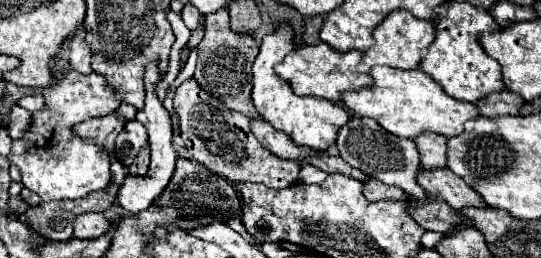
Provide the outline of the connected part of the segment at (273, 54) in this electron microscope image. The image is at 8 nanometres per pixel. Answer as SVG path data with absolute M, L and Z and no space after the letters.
M281 25L275 33L271 33L271 35L267 35L263 39L261 51L259 51L259 55L257 55L255 63L253 63L251 99L253 99L253 105L259 111L259 115L265 121L269 121L277 131L283 131L285 135L289 135L295 145L315 149L315 151L327 151L335 143L339 129L349 121L349 115L341 105L329 103L327 99L295 95L289 89L289 85L285 85L277 77L273 67L277 65L277 61L281 61L295 47L297 45L293 41L293 31L287 25Z

